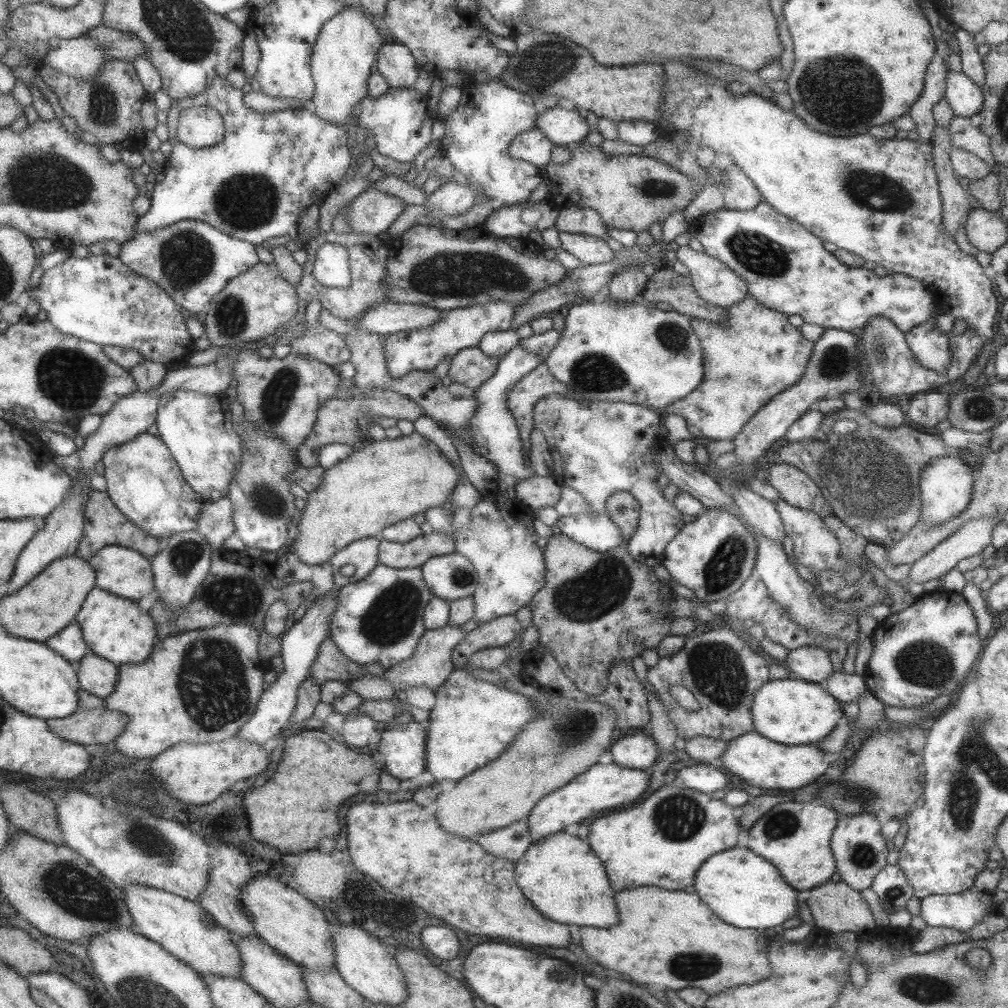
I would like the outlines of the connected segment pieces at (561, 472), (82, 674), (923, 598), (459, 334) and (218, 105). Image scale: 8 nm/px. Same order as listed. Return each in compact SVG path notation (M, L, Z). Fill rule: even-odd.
M547 394L547 396L539 398L532 411L534 428L545 436L545 440L549 444L551 458L553 458L553 474L551 475L558 480L560 486L569 486L577 494L581 494L591 510L589 513L558 517L556 526L560 532L595 552L605 552L625 543L633 560L651 567L657 564L664 554L667 543L683 526L683 515L673 506L672 502L665 498L663 488L657 484L657 477L661 475L661 470L653 464L655 445L659 445L663 441L663 438L656 433L657 426L662 422L662 413L642 404L607 401L579 403L577 400L569 400L561 394ZM617 491L631 493L639 503L637 528L628 537L628 542L625 542L619 535L617 524L610 520L610 516L604 509L607 497Z
M88 651L76 663L79 688L104 699L115 688L118 666Z
M941 588L922 593L908 608L890 614L871 632L872 654L863 676L866 690L884 706L920 707L939 694L953 695L967 682L982 652L983 640L977 634L976 619L959 593Z
M495 301L485 305L454 308L441 311L435 323L423 329L410 332L399 331L393 336L385 336L385 364L390 378L399 379L409 371L431 371L443 358L451 360L456 352L464 348L477 347L481 336L487 331L504 331L511 328L511 319L515 316L514 305L507 301Z
M217 76L213 81L211 81L211 84L209 84L209 86L198 95L189 98L185 97L179 99L177 102L172 102L166 115L167 131L169 132L168 142L172 147L171 153L165 157L165 162L163 164L163 180L159 183L155 183L155 188L151 194L149 210L147 210L145 214L139 215L137 222L135 222L134 236L136 236L137 233L141 234L151 232L155 231L155 229L159 229L159 227L166 227L178 220L201 220L205 224L209 224L209 226L223 232L226 236L243 240L254 247L259 245L264 246L267 239L281 236L288 236L289 241L292 242L299 240L303 245L305 245L311 240L314 240L318 234L322 232L320 229L317 229L318 208L320 202L327 192L331 192L335 189L335 185L340 183L340 180L348 171L349 166L352 166L354 163L352 154L347 146L350 134L337 125L320 120L315 116L315 114L310 114L307 110L302 108L287 108L277 112L254 112L247 108L247 106L242 102L243 95L241 89L232 88L231 85L225 81L225 77ZM197 106L209 106L210 108L213 108L222 119L225 135L223 140L214 146L192 148L177 141L176 125L178 115L187 108L196 108Z

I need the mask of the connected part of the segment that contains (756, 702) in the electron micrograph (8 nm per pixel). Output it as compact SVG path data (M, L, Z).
M771 679L764 682L753 695L751 704L754 731L773 742L793 746L815 745L827 732L844 721L839 701L835 700L818 683L795 679Z

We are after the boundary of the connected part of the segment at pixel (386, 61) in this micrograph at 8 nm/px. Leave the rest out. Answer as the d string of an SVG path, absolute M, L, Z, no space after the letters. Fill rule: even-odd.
M392 42L382 44L377 49L374 70L383 76L391 88L412 88L420 68L407 47Z

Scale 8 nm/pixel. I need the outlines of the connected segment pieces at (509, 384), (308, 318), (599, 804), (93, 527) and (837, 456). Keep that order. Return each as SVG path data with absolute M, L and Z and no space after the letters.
M517 345L507 354L503 355L498 360L497 368L490 378L472 392L475 397L477 408L469 420L469 428L453 428L446 424L439 424L443 427L443 431L451 437L458 437L463 440L474 453L479 456L484 456L487 460L493 463L501 474L512 474L515 480L527 479L533 475L533 468L531 468L530 460L522 450L522 442L519 436L515 418L511 416L509 408L507 408L507 393L509 390L522 379L532 368L543 363L543 359L539 359L535 353L527 351L525 347Z
M313 299L306 305L303 324L305 330L299 338L289 340L289 346L297 355L311 357L331 367L347 362L350 358L349 349L345 346L344 338L319 324L321 303Z
M615 763L593 764L587 772L575 776L569 784L557 788L535 802L531 812L527 814L527 831L531 840L539 840L550 834L563 831L563 828L592 814L599 814L599 810L613 810L621 804L635 802L639 796L647 794L649 786L649 771L644 769L630 769L620 767Z
M92 488L88 490L88 499L84 506L84 523L81 540L77 546L75 554L83 560L89 560L95 552L107 545L119 545L125 548L131 548L141 553L144 557L151 558L162 547L163 541L149 536L145 531L136 527L125 515L119 512L108 494L105 491L97 491Z
M847 409L824 414L819 425L820 436L788 442L777 448L777 459L813 479L831 505L832 514L851 531L868 542L890 547L919 521L919 477L924 466L932 458L959 458L961 449L947 447L937 435L919 432L909 426L881 427L863 419L862 415L865 414L855 418L857 426L853 432L835 434L833 423L838 418L847 418Z

